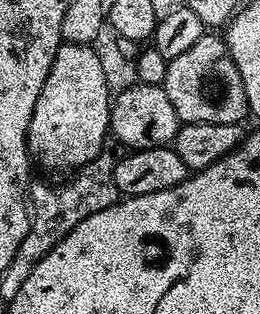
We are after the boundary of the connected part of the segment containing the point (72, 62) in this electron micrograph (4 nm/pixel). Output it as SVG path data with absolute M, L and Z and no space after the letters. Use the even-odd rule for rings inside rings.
M61 42L30 117L28 154L46 170L68 171L64 173L75 173L99 159L105 150L104 138L110 135L112 101L95 46Z

